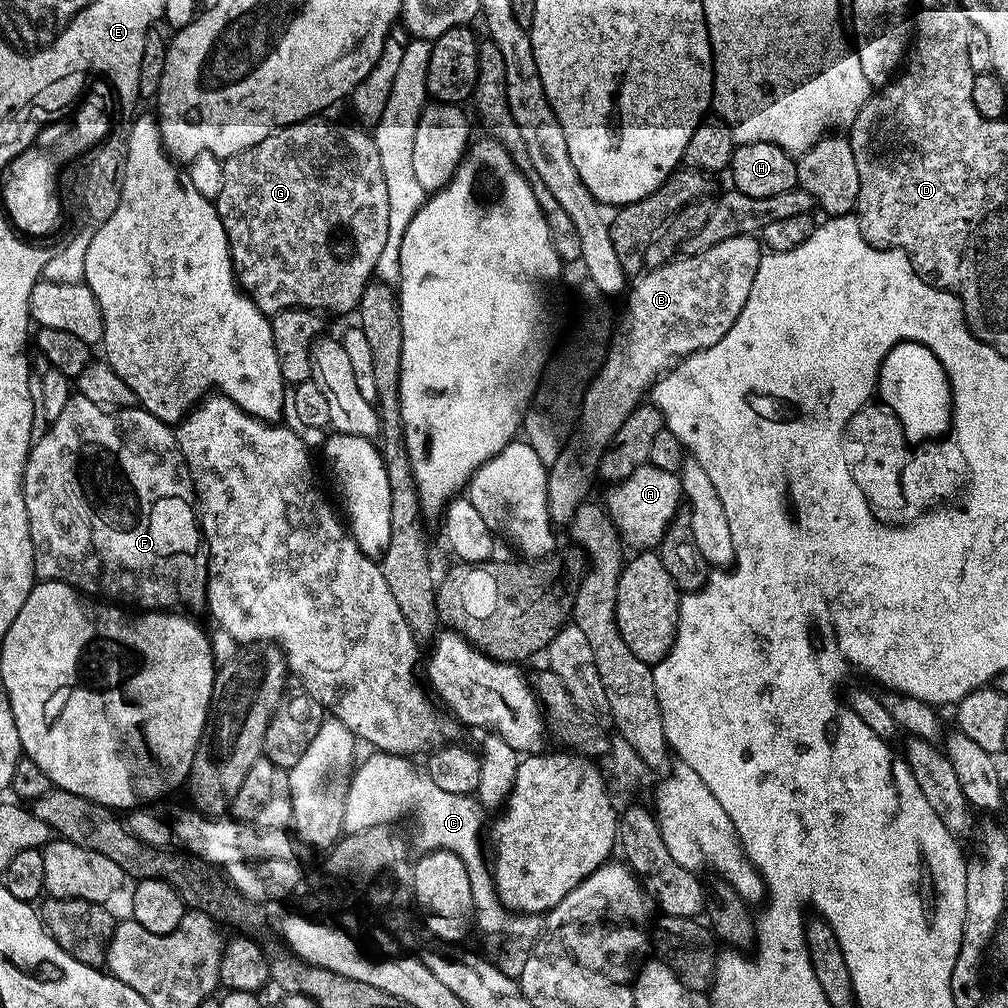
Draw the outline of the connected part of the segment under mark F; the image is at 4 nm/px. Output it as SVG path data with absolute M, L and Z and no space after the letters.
M73 395L66 402L62 414L58 414L58 418L49 423L42 440L32 445L24 467L26 518L30 522L30 538L34 542L34 570L37 581L61 580L63 584L72 585L77 592L89 598L103 598L124 606L140 604L136 606L144 610L203 609L208 599L208 553L202 543L200 521L193 496L192 479L188 467L184 465L184 455L180 453L176 433L169 425L163 424L158 418L154 418L154 414L139 406L103 408L100 404L90 402L90 398Z

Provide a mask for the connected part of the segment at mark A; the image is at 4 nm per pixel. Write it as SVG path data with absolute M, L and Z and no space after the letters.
M643 464L630 478L613 483L608 492L606 511L612 517L617 532L636 550L652 550L666 534L676 511L682 507L680 478L677 473L658 470L653 464Z

